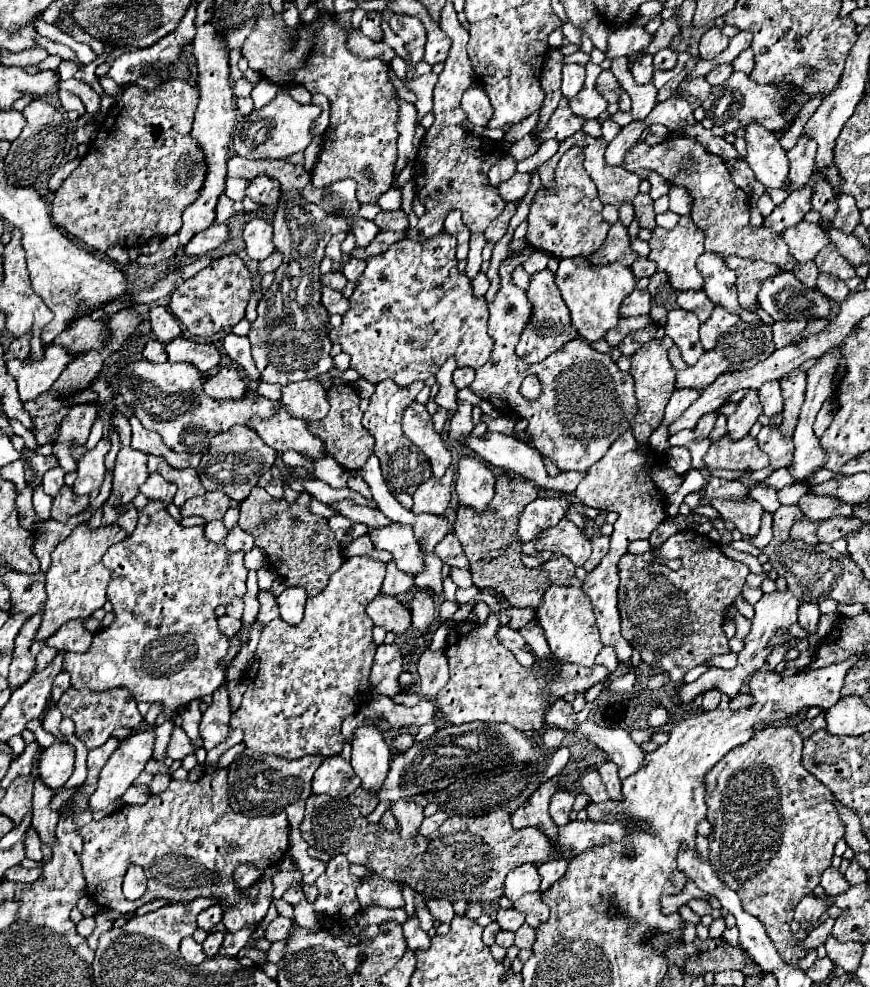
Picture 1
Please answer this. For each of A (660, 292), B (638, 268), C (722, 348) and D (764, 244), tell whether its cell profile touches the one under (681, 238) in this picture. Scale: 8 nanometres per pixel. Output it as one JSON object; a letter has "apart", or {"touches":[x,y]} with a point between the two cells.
{"A":{"touches":[668,279]},"B":{"touches":[653,261]},"C":"apart","D":{"touches":[701,230]}}

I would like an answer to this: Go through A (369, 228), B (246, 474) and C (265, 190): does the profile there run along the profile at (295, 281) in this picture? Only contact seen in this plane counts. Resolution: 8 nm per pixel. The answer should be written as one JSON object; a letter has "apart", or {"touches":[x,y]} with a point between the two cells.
{"A":{"touches":[350,222]},"B":"apart","C":{"touches":[279,199]}}

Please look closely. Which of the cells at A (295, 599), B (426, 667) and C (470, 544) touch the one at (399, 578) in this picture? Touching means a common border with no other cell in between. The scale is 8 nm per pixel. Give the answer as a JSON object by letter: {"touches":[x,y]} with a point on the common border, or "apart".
{"A":"apart","B":"apart","C":"apart"}

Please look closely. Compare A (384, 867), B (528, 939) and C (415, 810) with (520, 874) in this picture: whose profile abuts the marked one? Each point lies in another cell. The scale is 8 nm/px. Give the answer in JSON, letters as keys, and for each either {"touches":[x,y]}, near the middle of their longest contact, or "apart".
{"A":{"touches":[511,871]},"B":"apart","C":"apart"}

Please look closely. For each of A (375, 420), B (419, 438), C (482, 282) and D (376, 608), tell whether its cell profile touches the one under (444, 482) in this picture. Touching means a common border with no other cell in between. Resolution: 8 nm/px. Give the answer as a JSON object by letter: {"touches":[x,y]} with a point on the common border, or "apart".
{"A":{"touches":[421,484]},"B":{"touches":[443,475]},"C":"apart","D":"apart"}

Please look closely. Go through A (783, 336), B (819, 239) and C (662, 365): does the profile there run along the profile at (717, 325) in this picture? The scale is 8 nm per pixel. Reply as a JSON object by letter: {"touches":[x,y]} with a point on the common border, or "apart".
{"A":"apart","B":"apart","C":"apart"}

